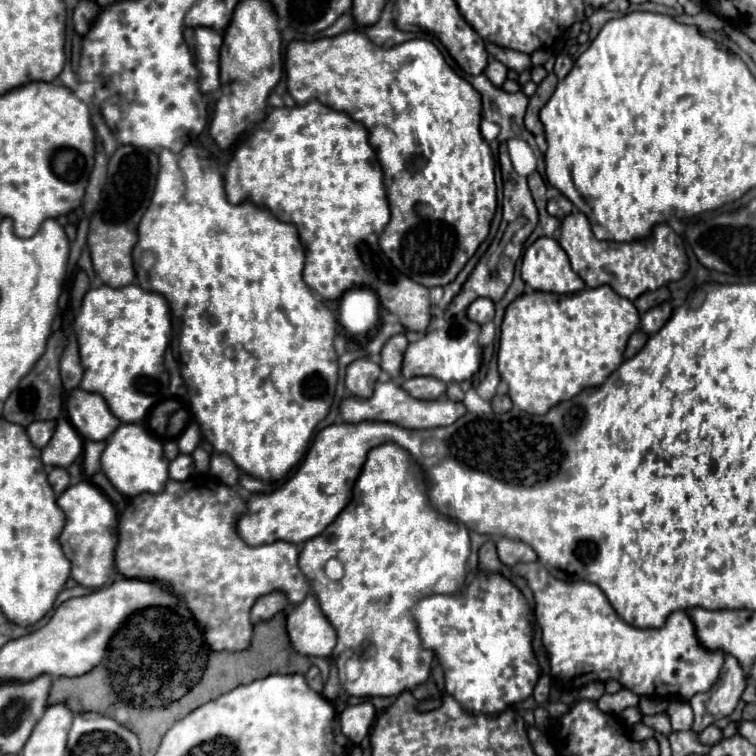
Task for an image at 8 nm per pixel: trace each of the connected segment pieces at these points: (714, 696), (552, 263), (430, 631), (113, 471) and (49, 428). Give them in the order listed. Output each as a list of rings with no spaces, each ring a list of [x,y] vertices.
[[[726,657],[724,665],[720,669],[720,677],[714,683],[714,687],[706,693],[694,695],[688,703],[694,711],[694,725],[692,731],[698,735],[702,733],[708,725],[716,723],[722,717],[728,717],[738,701],[740,695],[746,687],[746,677],[742,673],[742,667],[734,657]]]
[[[552,237],[536,239],[524,253],[522,279],[536,291],[576,293],[584,281],[572,271],[568,255]]]
[[[476,571],[470,587],[458,595],[432,595],[418,601],[414,619],[426,649],[432,649],[446,675],[446,693],[452,695],[466,711],[500,713],[514,703],[526,701],[538,681],[538,661],[532,651],[532,615],[524,595],[502,575],[488,575]]]
[[[122,423],[106,441],[102,453],[102,471],[108,481],[126,497],[140,493],[160,493],[168,481],[168,459],[162,453],[160,439],[144,423]]]
[[[34,421],[28,425],[28,435],[36,447],[44,447],[56,429],[56,421]]]

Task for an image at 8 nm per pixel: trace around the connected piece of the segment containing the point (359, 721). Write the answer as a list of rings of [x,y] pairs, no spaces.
[[[362,701],[358,705],[348,705],[340,715],[342,733],[352,743],[358,745],[368,735],[368,729],[370,729],[374,717],[376,717],[376,709],[370,701]]]

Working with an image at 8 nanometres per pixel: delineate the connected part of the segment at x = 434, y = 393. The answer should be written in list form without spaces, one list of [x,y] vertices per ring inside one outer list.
[[[412,377],[402,381],[402,389],[416,399],[440,399],[446,395],[446,383],[436,377]]]

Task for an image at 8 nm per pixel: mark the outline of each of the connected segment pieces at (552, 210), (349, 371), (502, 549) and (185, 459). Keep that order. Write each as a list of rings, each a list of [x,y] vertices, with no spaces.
[[[556,195],[548,201],[548,213],[552,217],[558,217],[558,219],[564,219],[568,213],[572,211],[572,203],[564,197],[564,195]]]
[[[362,357],[352,361],[346,367],[346,389],[362,399],[368,399],[374,391],[374,383],[378,381],[380,365],[370,357]]]
[[[498,539],[496,541],[496,551],[498,551],[498,557],[500,561],[506,565],[506,567],[514,567],[516,563],[530,563],[530,561],[536,561],[536,553],[530,545],[522,543],[522,541],[514,541],[514,539]]]
[[[178,455],[170,463],[170,477],[174,481],[186,481],[194,473],[194,459],[192,455]]]

